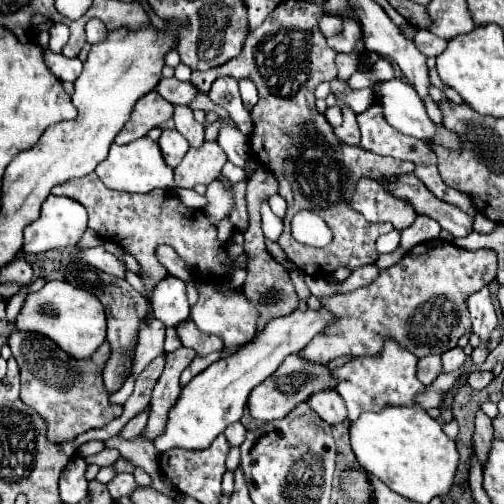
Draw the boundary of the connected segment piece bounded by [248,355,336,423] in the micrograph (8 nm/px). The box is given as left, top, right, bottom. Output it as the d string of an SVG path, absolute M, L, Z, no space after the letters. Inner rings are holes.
M292 355L284 359L280 369L272 377L268 377L264 383L260 383L254 389L254 393L248 399L248 409L254 419L266 421L266 423L276 421L286 417L292 409L296 409L296 405L306 403L308 397L312 397L322 389L336 389L336 377L332 375L332 371L326 365L314 365L300 355Z

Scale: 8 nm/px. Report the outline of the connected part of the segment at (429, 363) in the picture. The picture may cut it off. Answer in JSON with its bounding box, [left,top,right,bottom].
[416,355,442,385]

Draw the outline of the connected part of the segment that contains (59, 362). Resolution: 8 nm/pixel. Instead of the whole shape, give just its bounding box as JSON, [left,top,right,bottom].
[8,331,122,443]

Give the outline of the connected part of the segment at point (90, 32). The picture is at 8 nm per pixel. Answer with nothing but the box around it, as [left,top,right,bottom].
[85,18,108,45]

